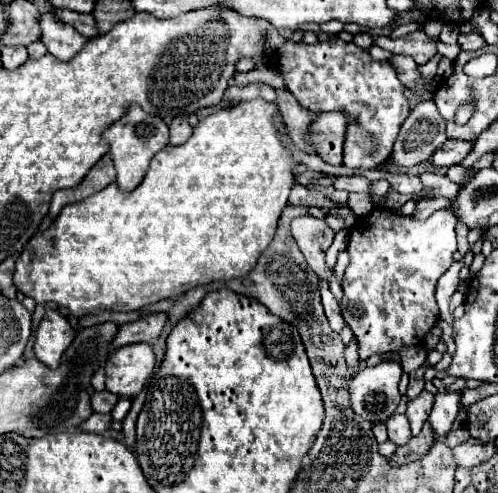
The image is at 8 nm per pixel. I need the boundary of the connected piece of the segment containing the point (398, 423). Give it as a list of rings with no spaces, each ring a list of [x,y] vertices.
[[[392,414],[392,418],[388,418],[386,426],[388,426],[388,438],[398,446],[406,444],[412,436],[410,426],[408,426],[408,418],[404,414]]]

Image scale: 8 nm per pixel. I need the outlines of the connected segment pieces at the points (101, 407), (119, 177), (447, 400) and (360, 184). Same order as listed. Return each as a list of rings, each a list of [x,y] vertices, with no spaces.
[[[102,390],[102,392],[96,392],[92,396],[92,410],[100,412],[100,414],[106,414],[116,406],[116,402],[118,402],[116,394],[110,394],[108,390]]]
[[[130,106],[126,116],[120,118],[118,122],[114,122],[102,134],[102,138],[110,146],[108,152],[110,152],[110,158],[114,162],[114,168],[116,168],[116,184],[118,184],[118,188],[122,192],[130,192],[142,182],[152,156],[156,152],[160,152],[168,144],[168,126],[166,126],[166,122],[162,118],[146,114],[138,106]]]
[[[442,388],[442,390],[438,390],[438,394],[434,394],[434,408],[432,408],[428,422],[432,424],[436,438],[450,432],[452,422],[460,410],[460,404],[462,404],[460,402],[462,394],[464,394],[464,388],[460,388],[460,390]]]
[[[360,174],[340,176],[340,178],[334,182],[334,188],[336,188],[336,190],[346,190],[346,192],[366,192],[366,194],[372,194],[370,186],[372,186],[372,182],[370,182],[366,176],[360,176]]]

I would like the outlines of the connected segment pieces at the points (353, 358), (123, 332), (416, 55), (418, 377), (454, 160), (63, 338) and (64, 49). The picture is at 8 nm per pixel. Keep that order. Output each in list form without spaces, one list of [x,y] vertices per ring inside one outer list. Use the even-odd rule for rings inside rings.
[[[352,340],[348,346],[346,346],[346,352],[344,352],[344,358],[348,362],[348,368],[352,372],[358,370],[358,346],[356,346],[356,340]]]
[[[156,312],[156,314],[146,314],[146,316],[142,316],[136,322],[120,326],[120,330],[116,334],[116,340],[110,346],[110,352],[116,350],[118,346],[134,344],[134,342],[148,342],[148,344],[152,344],[160,336],[160,332],[162,332],[166,322],[168,322],[168,314]]]
[[[424,30],[410,32],[404,38],[374,36],[374,44],[384,50],[390,50],[394,54],[412,56],[416,64],[426,64],[436,54],[436,44],[424,34]]]
[[[424,364],[420,370],[416,370],[414,374],[410,374],[410,386],[408,386],[408,398],[416,398],[422,390],[424,390],[424,368],[428,364]]]
[[[446,140],[444,146],[440,146],[440,150],[436,150],[428,162],[436,168],[446,168],[462,162],[470,150],[472,150],[472,144],[464,140]]]
[[[46,310],[34,340],[36,358],[48,368],[56,368],[60,364],[62,352],[74,340],[74,330],[68,320],[58,310]]]
[[[52,12],[40,14],[40,30],[42,44],[58,60],[70,60],[86,44],[86,38],[82,34],[78,34],[72,26],[64,24],[62,20],[56,20]]]

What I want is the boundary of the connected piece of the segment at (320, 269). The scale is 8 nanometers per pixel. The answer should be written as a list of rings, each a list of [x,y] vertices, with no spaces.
[[[300,216],[292,220],[292,236],[298,242],[308,266],[318,274],[320,280],[330,282],[332,272],[326,266],[324,254],[332,244],[334,232],[326,226],[326,222],[314,216]]]

